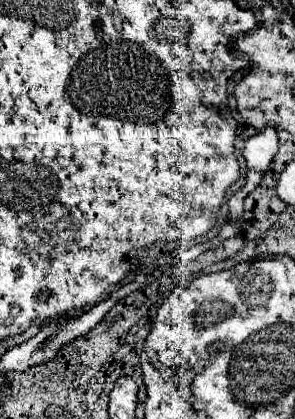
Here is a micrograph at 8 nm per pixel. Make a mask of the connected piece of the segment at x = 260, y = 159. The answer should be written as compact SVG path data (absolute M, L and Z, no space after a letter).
M265 128L245 142L243 158L247 162L247 184L243 188L259 186L277 150L279 150L279 138L273 128Z

